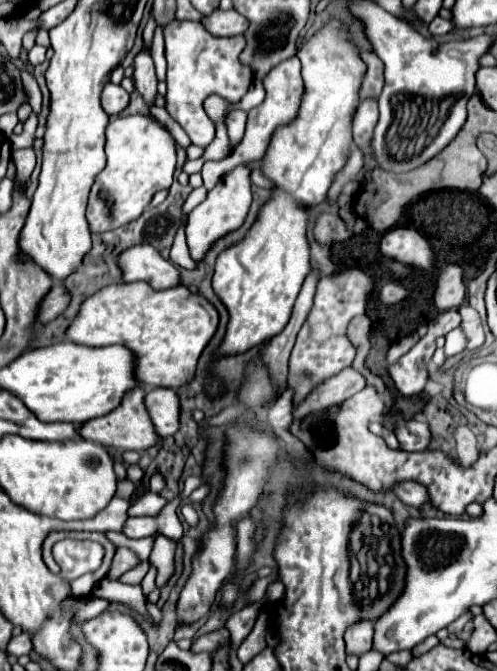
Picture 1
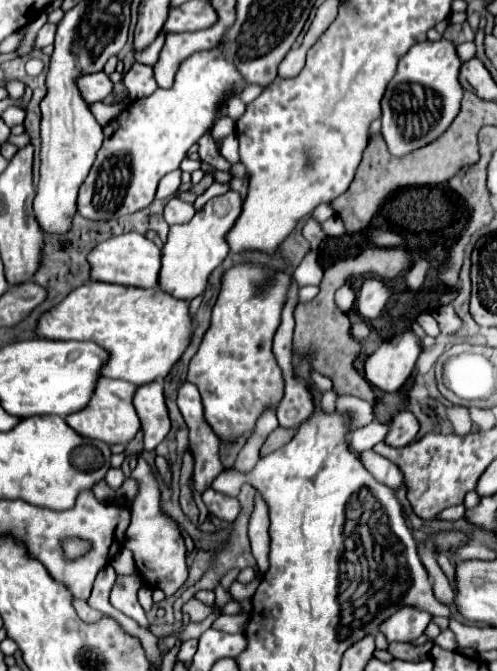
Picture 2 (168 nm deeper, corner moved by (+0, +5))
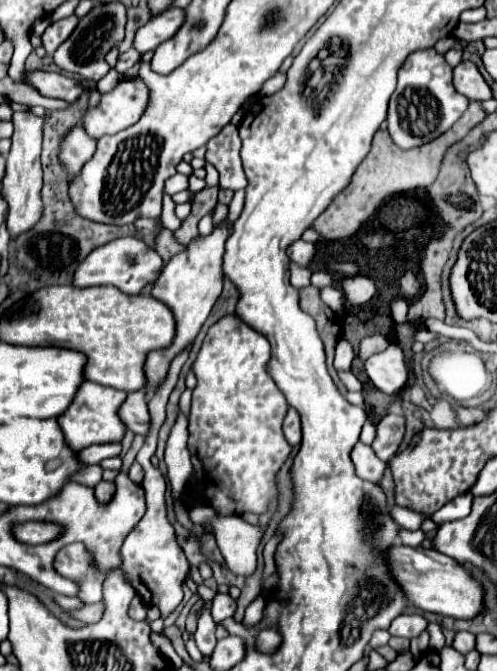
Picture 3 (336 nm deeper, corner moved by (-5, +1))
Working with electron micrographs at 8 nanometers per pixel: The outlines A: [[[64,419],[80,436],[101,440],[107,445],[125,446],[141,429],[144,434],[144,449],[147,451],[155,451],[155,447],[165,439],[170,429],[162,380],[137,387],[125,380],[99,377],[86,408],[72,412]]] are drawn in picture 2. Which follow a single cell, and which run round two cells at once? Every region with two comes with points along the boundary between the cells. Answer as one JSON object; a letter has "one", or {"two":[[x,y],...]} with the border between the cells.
{"A":{"two":[[138,387],[132,396],[132,405],[141,428]]}}

